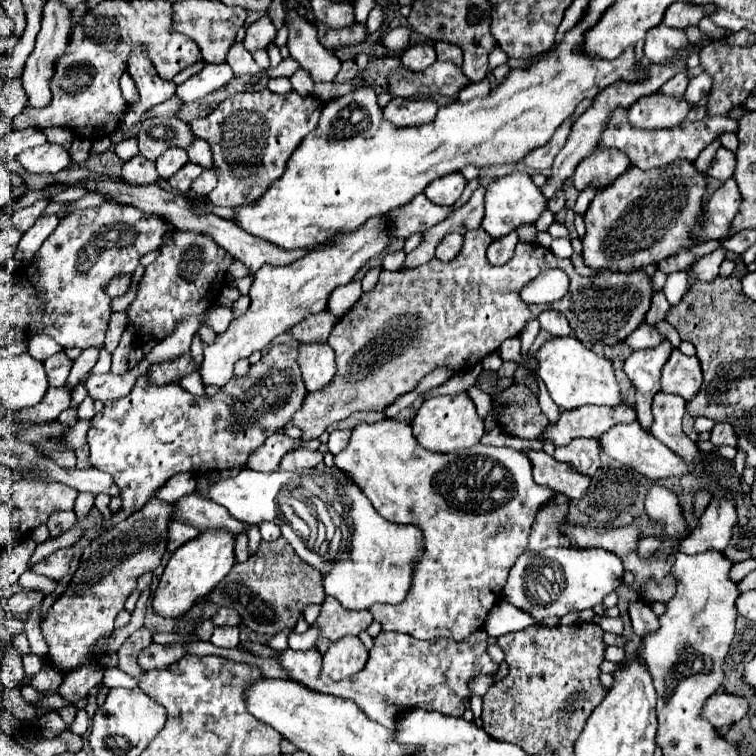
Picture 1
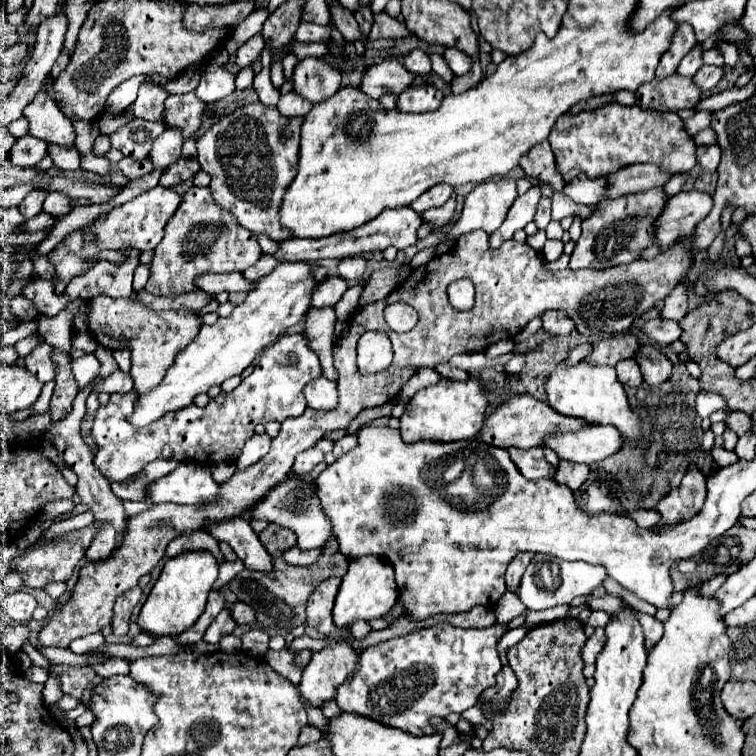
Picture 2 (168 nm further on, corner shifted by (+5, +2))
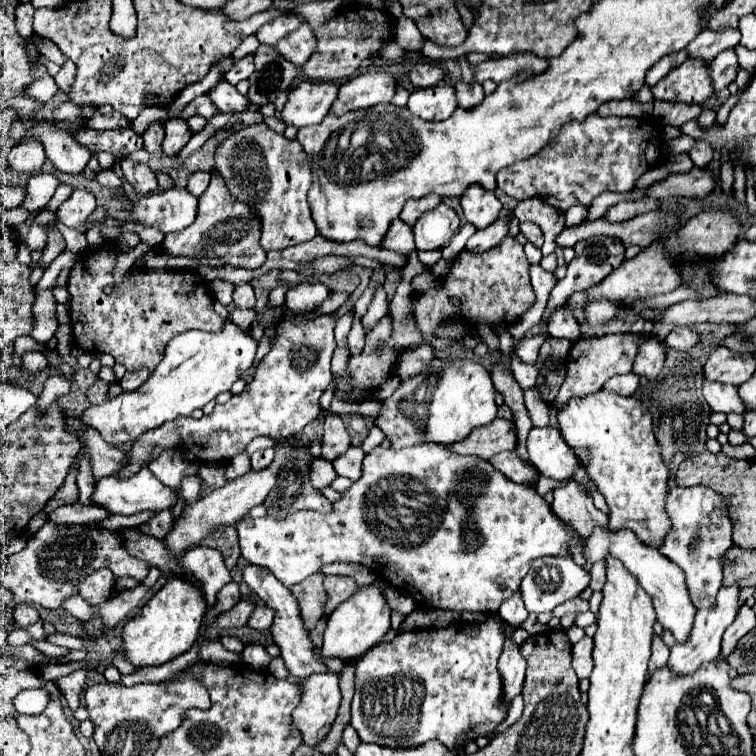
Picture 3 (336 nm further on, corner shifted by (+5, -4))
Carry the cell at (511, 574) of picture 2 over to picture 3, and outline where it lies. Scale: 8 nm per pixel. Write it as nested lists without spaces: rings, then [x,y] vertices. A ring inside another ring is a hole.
[[[517,590],[511,598],[507,598],[507,600],[501,604],[499,614],[501,614],[501,618],[503,618],[507,624],[511,624],[511,626],[519,626],[519,624],[527,618],[527,610],[525,610],[525,606],[523,606],[523,602],[521,602],[521,590]]]

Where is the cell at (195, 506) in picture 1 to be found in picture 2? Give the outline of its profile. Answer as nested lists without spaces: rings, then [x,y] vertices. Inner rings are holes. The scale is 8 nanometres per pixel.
[[[233,518],[219,524],[209,522],[207,530],[217,540],[225,540],[245,568],[257,570],[257,572],[273,570],[271,554],[263,548],[263,544],[259,542],[259,536],[253,532],[251,524],[245,518]]]

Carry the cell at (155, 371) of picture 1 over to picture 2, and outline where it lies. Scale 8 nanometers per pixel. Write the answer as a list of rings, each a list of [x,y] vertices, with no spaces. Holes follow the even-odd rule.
[[[95,296],[89,300],[87,306],[87,320],[89,320],[89,334],[95,342],[109,350],[127,350],[131,352],[131,378],[135,382],[137,392],[147,392],[155,388],[169,364],[173,364],[173,356],[197,336],[201,320],[199,314],[187,308],[181,310],[161,310],[155,312],[147,308],[137,296],[131,298],[109,298],[109,296]]]

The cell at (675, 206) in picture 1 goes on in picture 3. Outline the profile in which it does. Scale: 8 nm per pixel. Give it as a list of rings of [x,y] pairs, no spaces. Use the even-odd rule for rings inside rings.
[[[589,238],[585,242],[579,242],[575,246],[575,258],[567,264],[567,276],[563,280],[559,280],[555,284],[555,288],[551,290],[549,300],[545,311],[553,312],[565,306],[565,300],[573,294],[573,292],[583,292],[587,288],[591,288],[593,284],[599,284],[605,276],[609,276],[615,268],[619,268],[625,260],[625,246],[621,246],[621,242],[617,242],[617,238]]]

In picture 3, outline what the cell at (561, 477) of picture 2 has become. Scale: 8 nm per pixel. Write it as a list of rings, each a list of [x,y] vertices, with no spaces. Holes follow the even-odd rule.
[[[575,478],[557,488],[553,494],[553,512],[559,518],[567,520],[581,536],[587,536],[595,526],[607,526],[607,516],[593,506],[591,494]]]

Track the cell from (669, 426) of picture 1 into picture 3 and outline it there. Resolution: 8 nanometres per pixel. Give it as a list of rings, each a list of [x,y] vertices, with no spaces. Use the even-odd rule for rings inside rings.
[[[673,486],[667,494],[667,506],[665,512],[669,514],[671,528],[669,534],[665,534],[665,542],[657,550],[661,550],[663,556],[677,562],[677,566],[683,570],[691,602],[695,608],[711,608],[715,602],[715,596],[721,588],[721,556],[725,550],[733,544],[731,540],[731,520],[727,516],[727,510],[721,502],[721,494],[713,492],[707,486],[689,486],[679,488]]]

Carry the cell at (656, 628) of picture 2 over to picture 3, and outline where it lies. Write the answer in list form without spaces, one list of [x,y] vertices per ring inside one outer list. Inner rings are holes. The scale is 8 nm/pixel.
[[[655,636],[655,638],[653,638],[653,648],[651,648],[651,660],[649,660],[649,674],[651,674],[655,668],[665,666],[667,660],[669,660],[669,648],[667,648],[665,642],[661,640],[661,636]]]

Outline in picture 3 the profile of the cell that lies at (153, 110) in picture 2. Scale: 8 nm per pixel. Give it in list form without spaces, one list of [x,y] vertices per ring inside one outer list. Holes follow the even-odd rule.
[[[153,122],[145,132],[143,132],[143,140],[145,140],[145,150],[151,154],[159,154],[161,152],[161,138],[165,134],[165,128],[161,122]]]

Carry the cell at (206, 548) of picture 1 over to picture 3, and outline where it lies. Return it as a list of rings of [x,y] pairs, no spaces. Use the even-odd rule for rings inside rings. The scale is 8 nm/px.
[[[169,578],[167,584],[141,608],[141,612],[129,620],[123,628],[123,648],[125,658],[135,668],[159,666],[173,660],[177,654],[183,654],[199,636],[203,616],[207,612],[207,600],[203,588],[189,586],[181,578]]]

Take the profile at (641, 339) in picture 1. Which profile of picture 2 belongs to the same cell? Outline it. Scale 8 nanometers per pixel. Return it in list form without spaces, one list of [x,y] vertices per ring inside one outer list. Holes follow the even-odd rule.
[[[649,320],[641,326],[641,330],[649,336],[649,340],[653,340],[657,346],[669,346],[671,342],[681,338],[681,328],[677,322],[673,320]]]

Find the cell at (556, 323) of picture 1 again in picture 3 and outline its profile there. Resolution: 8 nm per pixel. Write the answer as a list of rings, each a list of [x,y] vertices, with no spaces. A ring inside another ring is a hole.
[[[569,308],[555,310],[547,320],[547,330],[553,338],[567,338],[571,342],[577,342],[581,336],[577,318],[573,316],[573,312]]]

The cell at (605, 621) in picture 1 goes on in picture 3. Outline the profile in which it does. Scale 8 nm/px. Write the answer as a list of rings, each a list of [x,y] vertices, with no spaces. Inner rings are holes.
[[[585,636],[573,646],[573,668],[579,678],[589,678],[593,670],[593,638]]]

